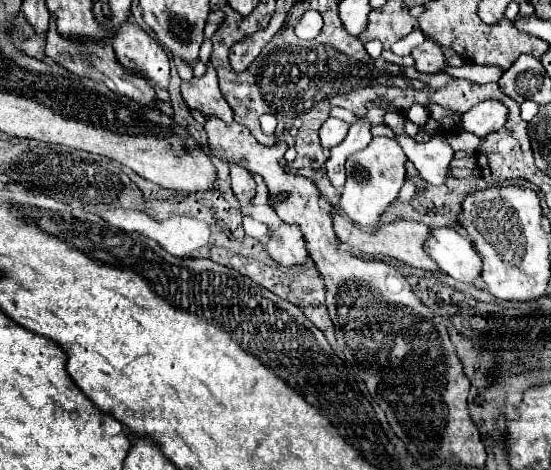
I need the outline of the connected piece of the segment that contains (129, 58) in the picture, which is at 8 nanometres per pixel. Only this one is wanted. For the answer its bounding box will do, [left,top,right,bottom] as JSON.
[114,23,170,89]

